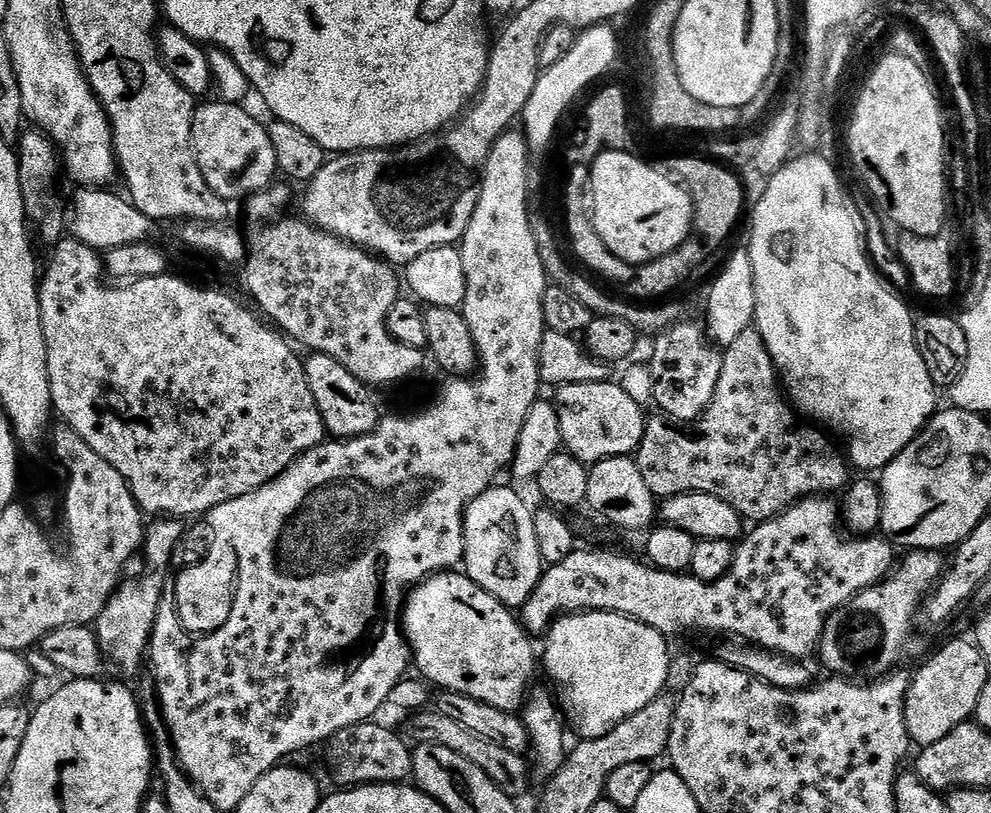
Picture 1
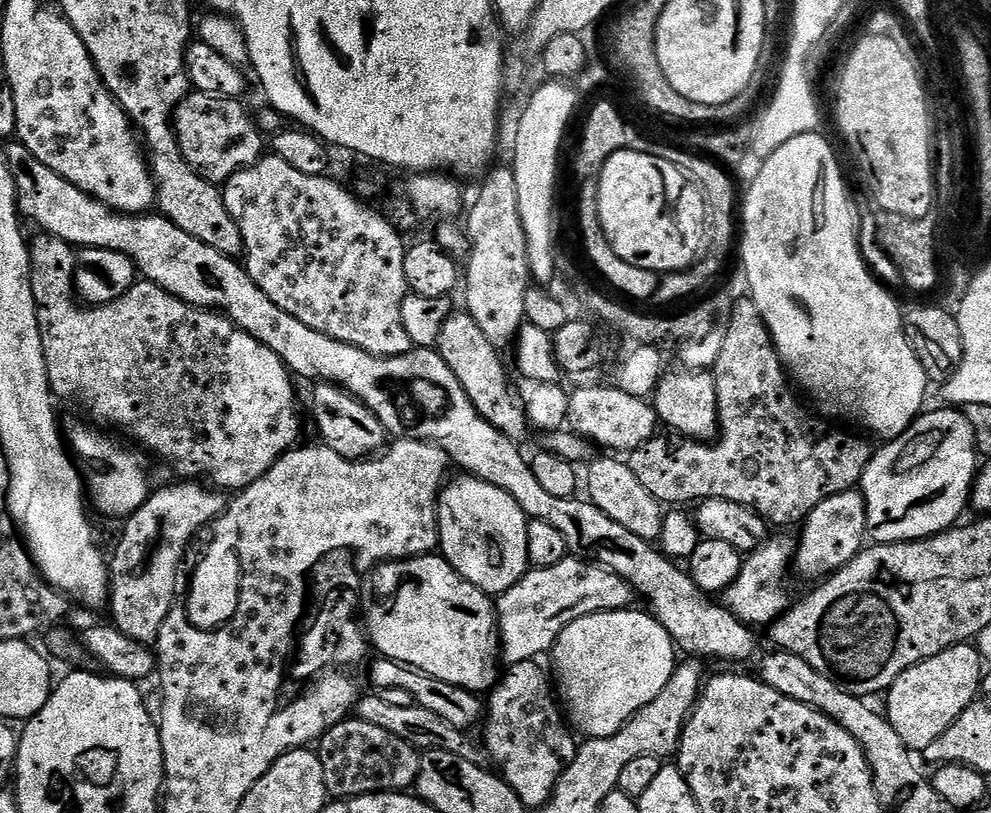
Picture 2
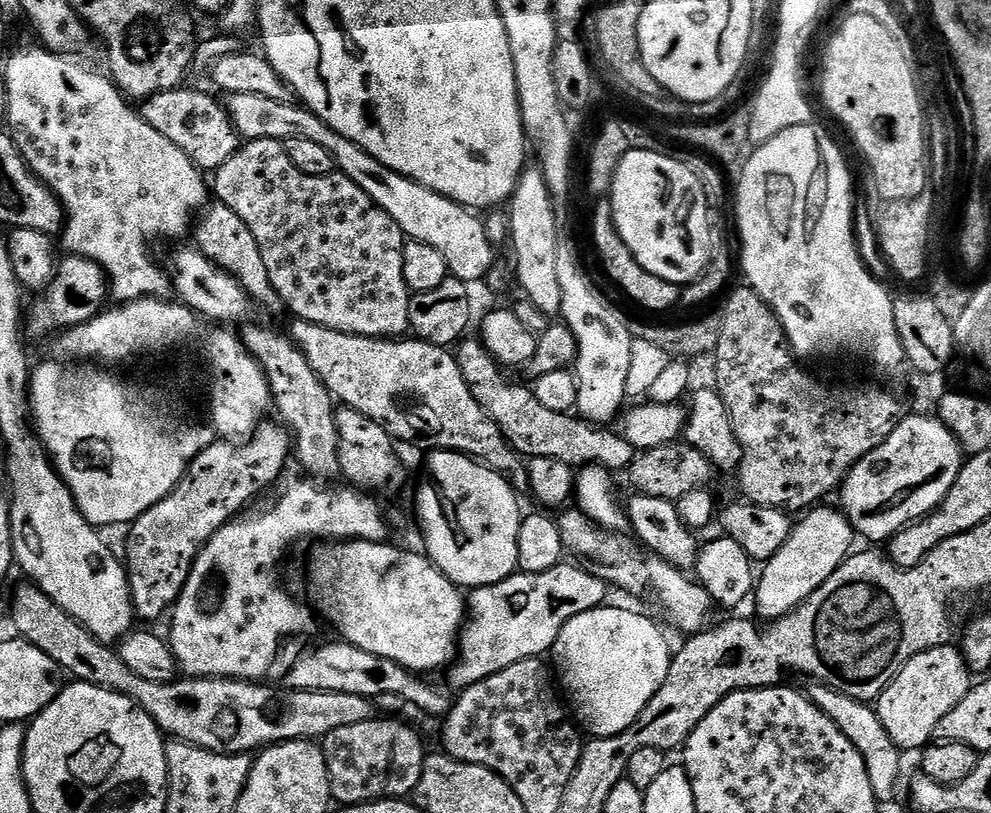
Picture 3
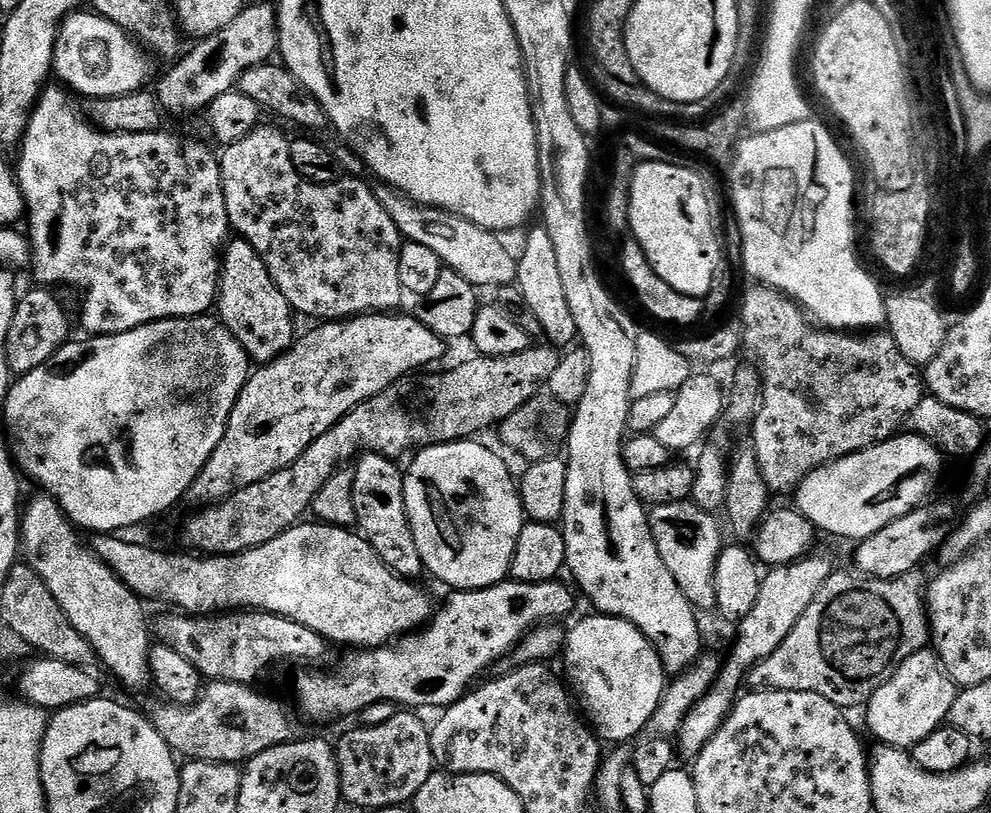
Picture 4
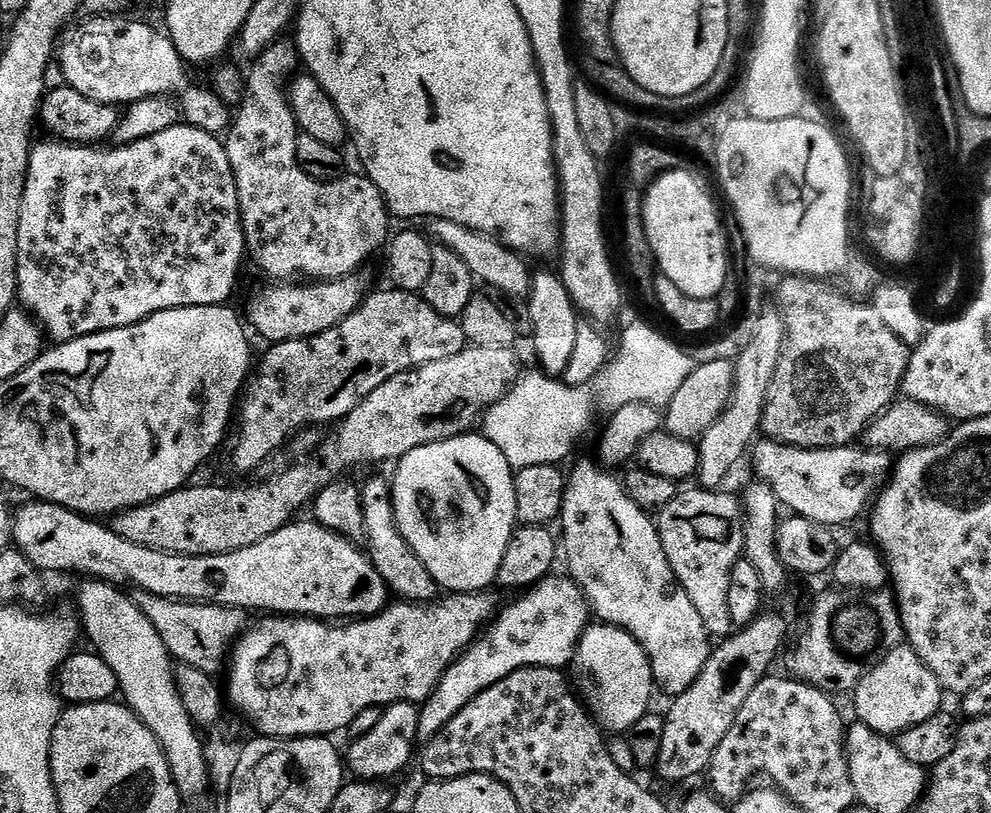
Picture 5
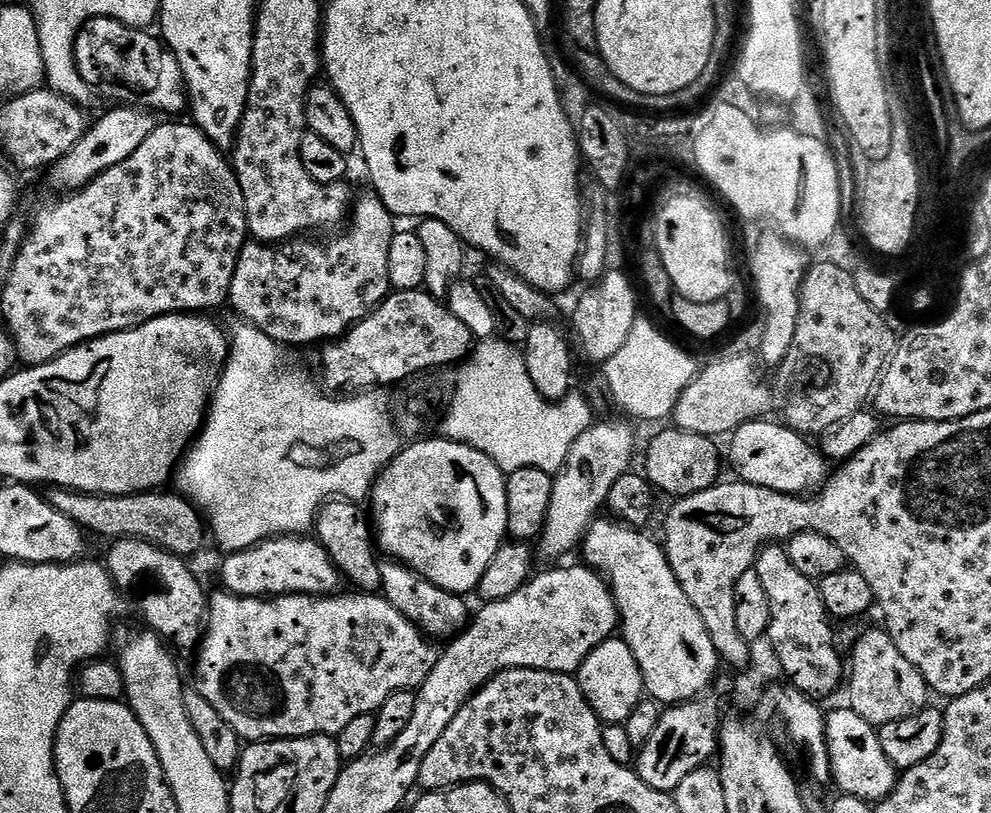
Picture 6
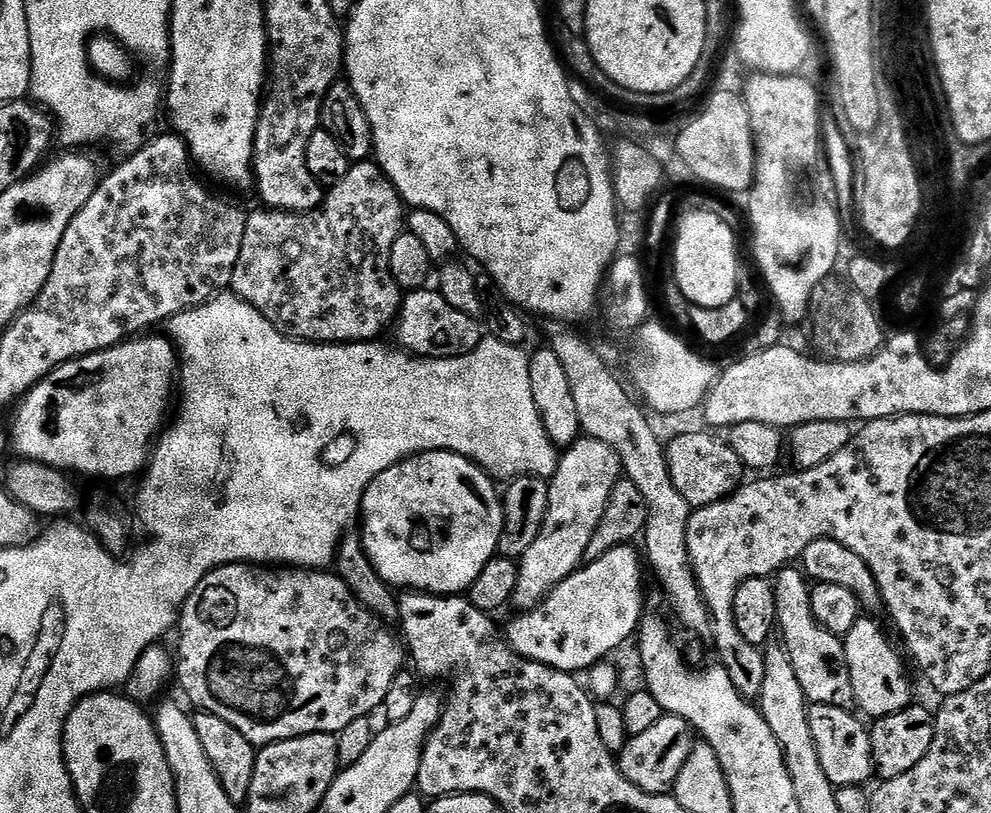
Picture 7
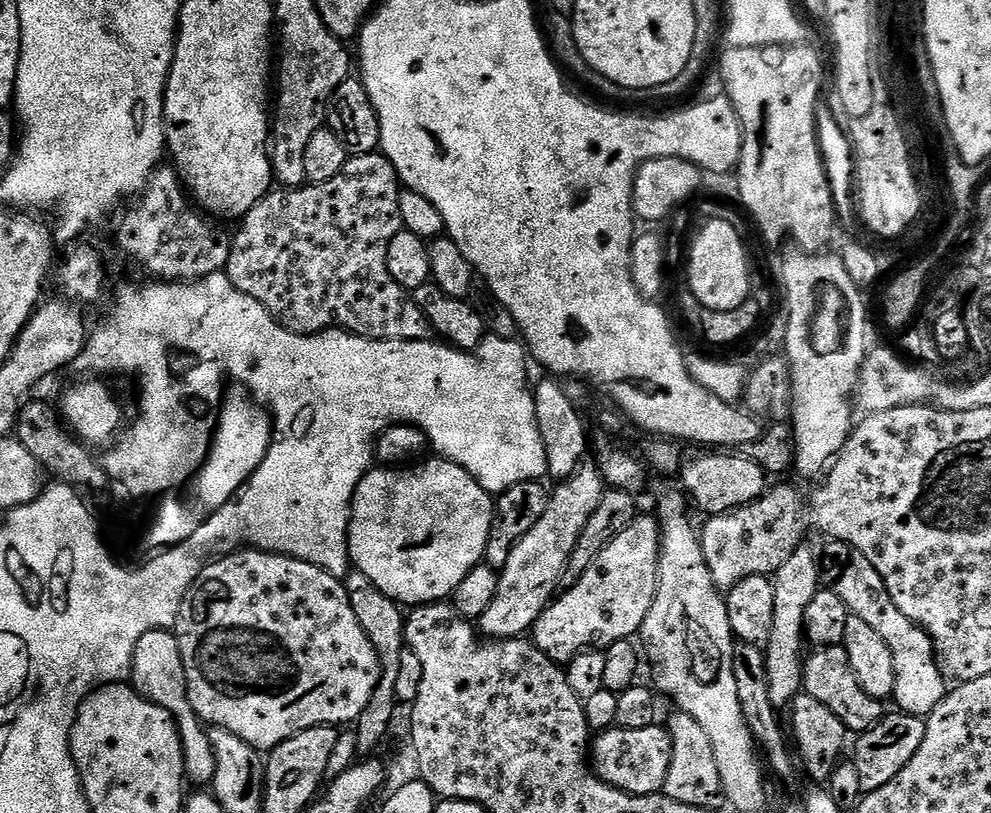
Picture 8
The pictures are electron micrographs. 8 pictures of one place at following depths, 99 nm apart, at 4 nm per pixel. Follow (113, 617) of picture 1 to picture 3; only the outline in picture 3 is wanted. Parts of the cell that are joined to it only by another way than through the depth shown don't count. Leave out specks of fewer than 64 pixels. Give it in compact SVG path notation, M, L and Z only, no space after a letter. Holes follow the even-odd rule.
M261 423L243 442L214 442L202 450L171 494L132 521L127 529L128 549L122 556L126 561L132 611L139 619L141 616L144 620L156 620L175 605L196 555L208 539L219 528L231 524L259 492L266 491L283 474L288 456L290 460L290 436L279 423L268 423Z

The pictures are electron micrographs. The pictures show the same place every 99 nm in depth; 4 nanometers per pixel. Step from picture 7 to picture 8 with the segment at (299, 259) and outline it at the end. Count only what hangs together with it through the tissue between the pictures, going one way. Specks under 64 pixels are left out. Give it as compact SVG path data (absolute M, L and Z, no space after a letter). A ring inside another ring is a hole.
M377 150L361 156L349 155L346 166L330 182L269 192L242 217L240 229L232 236L226 269L230 282L242 294L262 302L286 330L303 336L341 328L371 340L432 340L432 323L422 314L409 289L390 278L390 266L386 266L386 250L390 250L394 234L404 227L398 211L401 191L394 166Z

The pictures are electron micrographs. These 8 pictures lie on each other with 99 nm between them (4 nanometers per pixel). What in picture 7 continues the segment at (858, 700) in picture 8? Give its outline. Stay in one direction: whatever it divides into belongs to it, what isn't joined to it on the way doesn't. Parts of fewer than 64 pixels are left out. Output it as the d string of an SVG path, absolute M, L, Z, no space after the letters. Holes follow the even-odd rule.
M784 566L775 573L774 587L776 590L776 628L779 639L784 649L790 654L790 663L794 665L794 678L802 685L802 694L809 704L821 704L822 706L838 706L851 709L854 704L854 686L850 686L850 670L846 666L846 650L843 639L830 630L826 630L814 618L814 610L810 610L810 594L812 593L810 581L803 571L796 566Z

